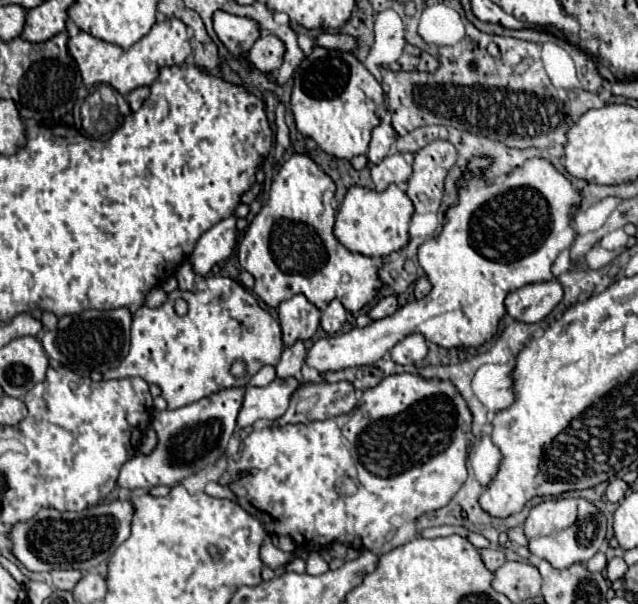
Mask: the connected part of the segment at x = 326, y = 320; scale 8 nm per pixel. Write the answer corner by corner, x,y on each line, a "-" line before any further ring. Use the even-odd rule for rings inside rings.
331,301
331,303
327,305
327,309
321,313
321,327
323,327
329,335
335,335
337,331
341,331
345,319
347,319
347,311
345,311
345,307
341,305
341,301

